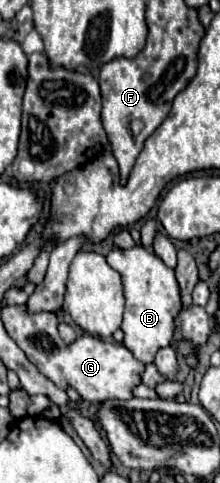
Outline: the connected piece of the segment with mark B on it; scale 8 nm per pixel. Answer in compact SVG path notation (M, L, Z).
M136 245L132 249L112 249L106 255L106 263L120 273L126 297L126 311L124 311L124 345L132 351L132 355L142 363L152 363L156 351L172 343L174 333L174 319L180 313L180 289L174 277L174 269L166 267L162 259Z

